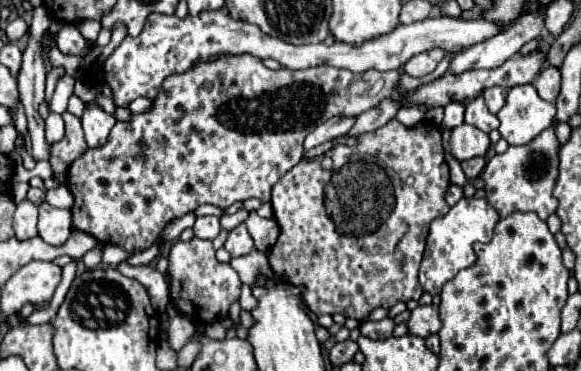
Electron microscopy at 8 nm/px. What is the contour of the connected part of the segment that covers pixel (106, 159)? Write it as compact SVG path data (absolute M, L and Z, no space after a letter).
M537 49L533 53L527 53L527 55L515 55L511 59L507 59L501 67L497 69L489 69L489 71L465 71L461 75L441 75L439 79L431 81L431 83L425 83L425 85L419 85L417 89L401 95L401 89L399 89L399 77L401 73L399 71L375 71L375 69L369 69L365 73L353 73L353 71L347 71L347 69L337 69L337 67L331 67L331 65L319 65L319 67L311 67L311 69L303 69L303 71L289 71L289 69L279 69L279 71L271 71L267 69L259 59L253 59L253 55L237 55L237 59L217 59L217 63L201 63L201 67L193 67L193 71L187 71L185 75L171 75L169 79L165 79L163 87L161 87L161 95L157 95L155 99L155 107L147 113L141 113L141 115L133 115L133 119L129 123L121 123L117 121L111 135L109 135L109 141L105 143L105 147L97 147L97 149L87 149L85 155L81 155L77 161L71 163L69 171L67 171L67 187L69 191L73 193L75 197L75 203L71 207L71 213L73 213L73 229L77 231L83 231L83 233L89 233L93 235L99 243L115 243L115 245L121 245L125 247L127 251L137 251L137 249L147 249L151 247L161 231L165 229L167 223L171 223L173 219L177 217L183 217L187 213L191 213L193 209L197 209L199 205L215 205L215 207L229 207L233 205L235 201L245 201L249 197L255 197L255 199L261 199L263 203L269 201L269 195L271 195L271 189L273 185L291 169L295 167L301 157L303 157L303 139L317 127L317 121L321 119L327 121L331 117L357 117L373 107L377 107L383 99L391 99L391 101L401 101L401 107L425 107L425 109L431 109L431 107L445 107L447 103L463 103L463 101L469 101L469 99L475 99L479 93L483 93L485 89L489 87L505 87L505 89L511 89L515 85L523 85L523 83L531 83L543 63L545 63L545 57L547 53Z

